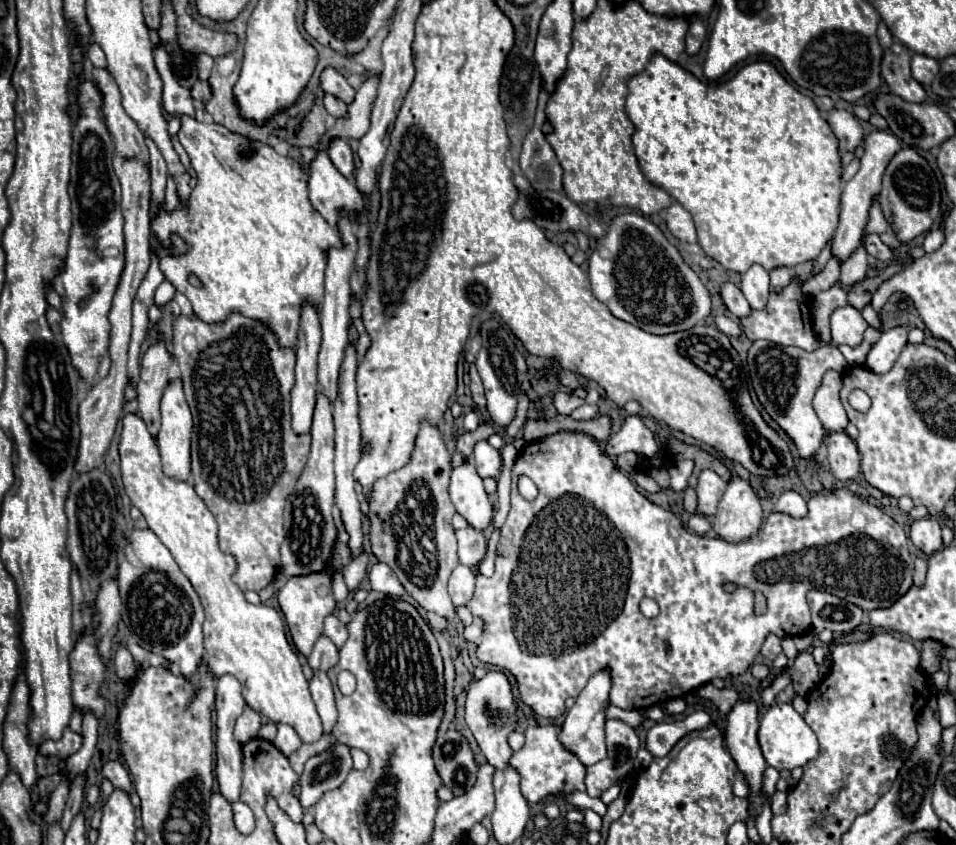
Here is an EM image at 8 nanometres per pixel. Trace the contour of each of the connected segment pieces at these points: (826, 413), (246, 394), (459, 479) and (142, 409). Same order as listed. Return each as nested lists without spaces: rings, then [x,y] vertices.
[[[829,370],[813,398],[813,408],[829,432],[843,432],[849,424],[847,412],[839,400],[839,390],[843,388],[843,374]]]
[[[231,314],[227,322],[223,324],[205,324],[199,318],[187,318],[179,316],[173,324],[175,334],[173,334],[173,346],[175,346],[175,356],[179,360],[181,372],[183,372],[183,388],[185,388],[185,398],[193,414],[193,442],[191,442],[191,460],[193,460],[193,486],[199,498],[205,502],[209,512],[215,516],[219,524],[219,546],[223,552],[233,554],[237,558],[237,572],[233,576],[233,582],[241,590],[255,590],[261,592],[267,584],[273,582],[275,574],[279,572],[279,546],[283,542],[283,506],[287,502],[287,496],[295,488],[295,482],[299,480],[299,474],[303,472],[303,466],[309,458],[309,448],[311,448],[311,436],[303,434],[297,436],[291,428],[291,388],[295,384],[295,354],[291,348],[281,348],[275,340],[275,336],[257,320],[245,318],[241,314]]]
[[[463,462],[453,468],[449,494],[457,512],[469,522],[469,526],[483,532],[491,524],[493,504],[489,502],[489,496],[483,488],[483,480],[479,478],[471,462]]]
[[[163,342],[153,344],[141,358],[141,380],[137,384],[139,416],[147,424],[147,430],[153,438],[157,438],[159,426],[161,426],[159,402],[167,386],[169,362],[171,362],[171,356]]]

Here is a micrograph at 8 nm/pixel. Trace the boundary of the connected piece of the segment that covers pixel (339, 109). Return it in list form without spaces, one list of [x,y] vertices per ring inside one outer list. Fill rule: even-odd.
[[[325,94],[325,108],[327,108],[327,112],[329,112],[331,116],[335,116],[335,118],[347,116],[347,104],[345,104],[343,100],[331,96],[331,94]]]

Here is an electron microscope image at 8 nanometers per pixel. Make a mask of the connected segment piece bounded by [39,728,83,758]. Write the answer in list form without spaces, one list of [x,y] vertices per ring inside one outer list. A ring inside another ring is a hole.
[[[67,728],[59,742],[43,742],[43,746],[39,746],[39,752],[47,756],[65,756],[67,758],[81,748],[81,742],[83,738]]]

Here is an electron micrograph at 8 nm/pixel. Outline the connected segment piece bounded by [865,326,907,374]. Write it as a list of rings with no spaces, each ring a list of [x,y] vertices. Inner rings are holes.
[[[901,326],[883,332],[877,344],[869,350],[865,366],[869,366],[869,370],[875,374],[889,372],[905,346],[905,336],[907,336],[907,330]]]

